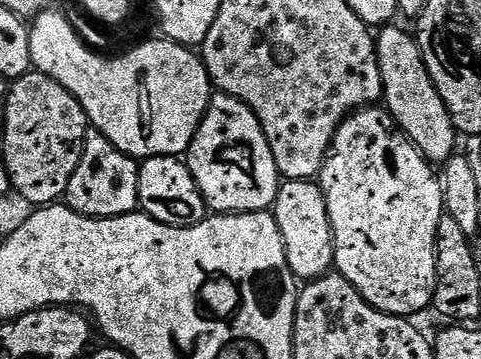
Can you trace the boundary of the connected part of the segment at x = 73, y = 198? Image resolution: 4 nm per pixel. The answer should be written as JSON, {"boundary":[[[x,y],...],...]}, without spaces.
{"boundary":[[[90,128],[85,131],[85,143],[79,156],[79,162],[65,189],[64,205],[71,207],[76,214],[88,218],[114,218],[120,214],[132,214],[138,209],[139,162],[131,158],[107,136]]]}

